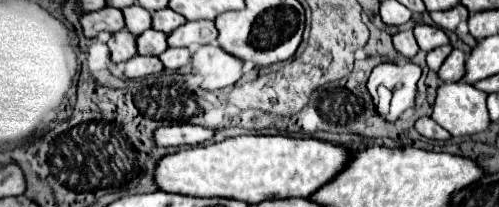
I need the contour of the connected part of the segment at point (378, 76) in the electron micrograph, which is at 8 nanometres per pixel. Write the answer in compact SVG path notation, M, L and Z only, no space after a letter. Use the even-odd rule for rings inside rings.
M408 61L404 67L400 67L396 63L380 63L374 67L374 71L368 79L368 91L374 97L374 101L378 101L378 93L376 93L378 85L386 85L394 91L392 105L386 115L388 121L396 121L408 107L414 105L416 83L418 83L420 75L422 75L420 67L412 61Z

